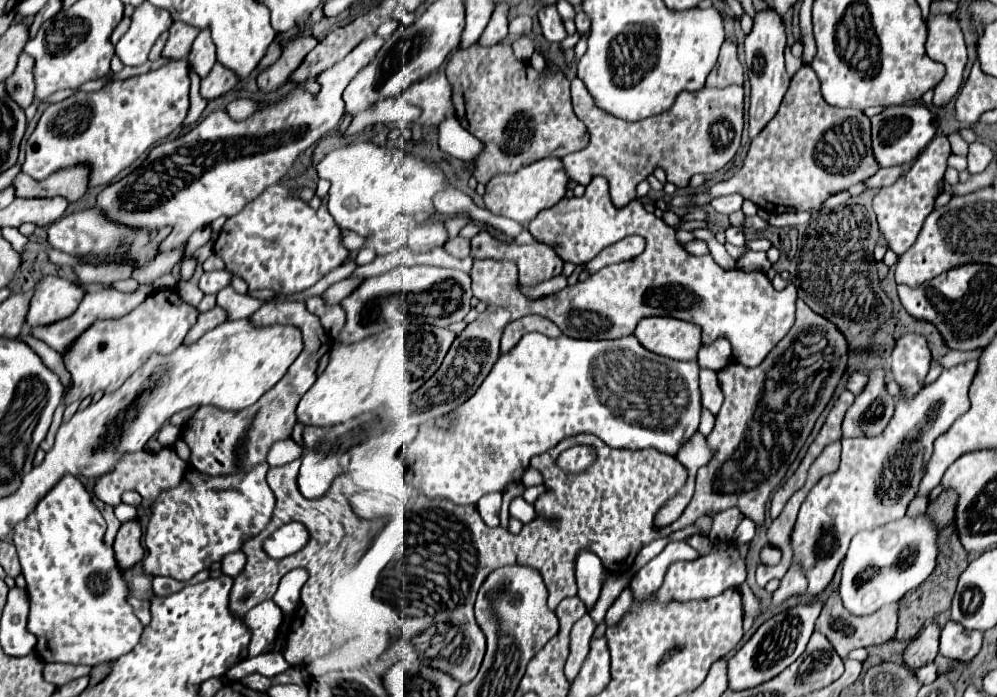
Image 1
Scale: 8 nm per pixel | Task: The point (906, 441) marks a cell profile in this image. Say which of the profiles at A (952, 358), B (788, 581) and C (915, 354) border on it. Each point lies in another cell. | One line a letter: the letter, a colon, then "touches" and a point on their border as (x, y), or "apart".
A: touches (960, 363)
B: touches (804, 574)
C: touches (913, 394)

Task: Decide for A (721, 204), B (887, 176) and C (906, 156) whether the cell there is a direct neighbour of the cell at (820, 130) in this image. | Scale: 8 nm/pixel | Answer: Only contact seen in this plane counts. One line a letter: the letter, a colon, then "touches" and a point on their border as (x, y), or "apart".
A: touches (726, 195)
B: touches (872, 175)
C: touches (871, 145)

